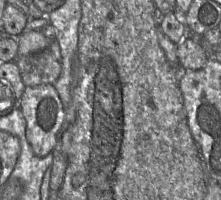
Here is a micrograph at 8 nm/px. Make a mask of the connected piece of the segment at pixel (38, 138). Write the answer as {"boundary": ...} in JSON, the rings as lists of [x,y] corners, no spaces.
{"boundary":[[[54,85],[26,86],[18,106],[25,118],[26,137],[34,154],[44,157],[52,153],[65,120],[65,109]]]}

